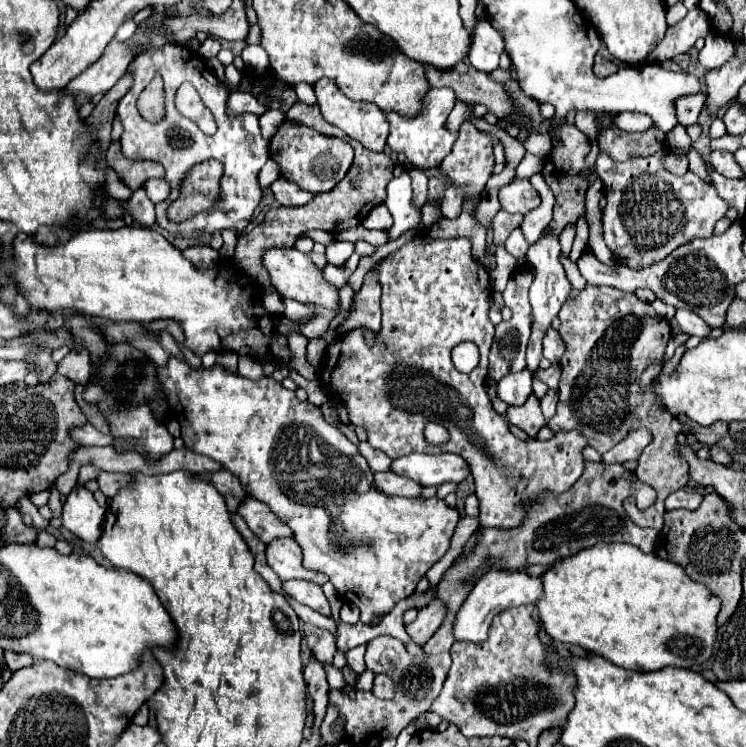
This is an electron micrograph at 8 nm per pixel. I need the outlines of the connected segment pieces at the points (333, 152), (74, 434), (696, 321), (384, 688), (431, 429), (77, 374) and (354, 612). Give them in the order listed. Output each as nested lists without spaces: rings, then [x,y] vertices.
[[[285,119],[277,131],[277,135],[271,139],[271,159],[275,159],[281,167],[281,175],[293,183],[297,183],[301,189],[311,191],[313,195],[331,191],[335,183],[339,183],[345,173],[349,171],[353,163],[351,145],[343,139],[329,137],[325,133],[319,133],[315,129],[309,129],[297,121]]]
[[[85,423],[83,427],[71,429],[69,435],[79,445],[113,445],[113,437],[99,433],[91,423]]]
[[[677,309],[675,313],[675,319],[679,321],[681,329],[689,335],[697,335],[697,337],[709,337],[711,333],[711,327],[701,319],[697,317],[693,311],[687,311],[687,309]]]
[[[377,675],[375,685],[373,685],[373,693],[379,697],[385,697],[385,699],[391,699],[395,695],[395,683],[387,675]]]
[[[429,423],[429,425],[425,427],[425,437],[427,437],[427,441],[429,441],[429,443],[443,443],[443,441],[447,441],[447,439],[449,439],[449,433],[447,433],[447,431],[443,431],[443,427],[441,427],[441,425]]]
[[[71,349],[67,357],[59,363],[59,373],[79,385],[86,385],[89,382],[91,372],[89,352],[85,349]]]
[[[344,602],[340,609],[340,619],[347,624],[356,624],[359,621],[360,611],[348,602]]]

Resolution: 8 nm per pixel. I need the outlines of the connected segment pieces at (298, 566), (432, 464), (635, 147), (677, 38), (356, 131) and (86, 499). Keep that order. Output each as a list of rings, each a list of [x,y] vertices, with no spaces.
[[[277,539],[267,545],[267,563],[281,577],[281,581],[305,579],[317,585],[325,585],[329,581],[327,575],[305,569],[301,561],[303,561],[303,555],[295,539]]]
[[[411,453],[407,457],[399,457],[391,461],[389,471],[409,477],[423,487],[437,487],[441,483],[453,481],[461,483],[471,471],[467,461],[455,453],[439,453],[439,455],[423,455],[423,453]]]
[[[655,125],[643,133],[625,133],[615,127],[599,133],[599,147],[601,151],[607,151],[613,161],[627,161],[633,155],[653,155],[665,145],[665,133]]]
[[[689,11],[685,19],[672,27],[668,27],[663,41],[655,47],[655,51],[649,55],[649,63],[663,63],[665,59],[686,53],[693,49],[699,37],[707,37],[711,27],[707,27],[707,15],[703,11]]]
[[[321,79],[315,83],[315,95],[317,95],[317,103],[321,107],[321,113],[323,117],[339,127],[341,131],[345,131],[347,137],[359,141],[363,147],[371,149],[371,151],[377,151],[381,153],[385,149],[385,143],[387,143],[387,135],[389,135],[389,123],[387,123],[387,117],[385,113],[371,105],[371,103],[365,103],[365,101],[351,101],[349,97],[345,97],[341,91],[339,91],[339,85],[337,83],[331,83],[331,79]]]
[[[77,485],[63,505],[61,519],[63,527],[69,529],[75,537],[87,543],[97,543],[103,531],[105,509],[99,507],[91,491],[87,491],[83,485]]]

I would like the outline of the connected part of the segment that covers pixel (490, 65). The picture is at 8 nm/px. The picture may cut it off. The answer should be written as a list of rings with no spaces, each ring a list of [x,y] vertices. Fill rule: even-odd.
[[[477,19],[473,29],[469,63],[483,73],[491,73],[499,67],[501,53],[505,53],[503,35],[495,31],[491,23],[487,23],[487,19]]]

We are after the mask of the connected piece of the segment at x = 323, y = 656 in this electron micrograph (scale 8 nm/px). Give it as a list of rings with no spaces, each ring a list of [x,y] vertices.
[[[303,625],[303,635],[305,635],[305,641],[307,641],[309,649],[311,649],[311,657],[321,661],[321,663],[331,665],[333,655],[337,651],[333,635],[329,631],[325,631],[325,629],[315,627],[315,625]]]

